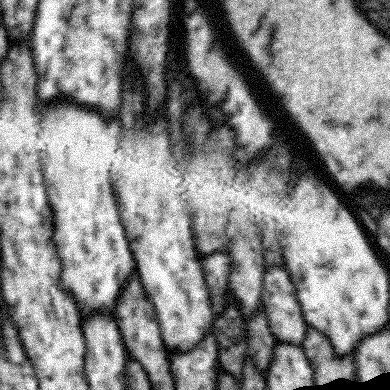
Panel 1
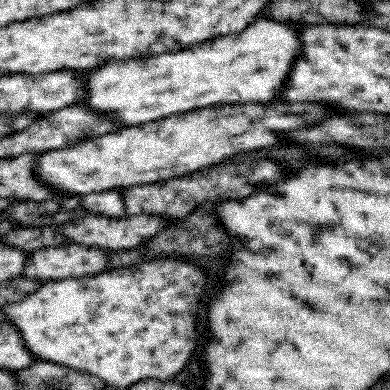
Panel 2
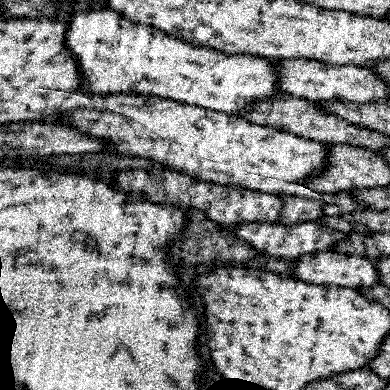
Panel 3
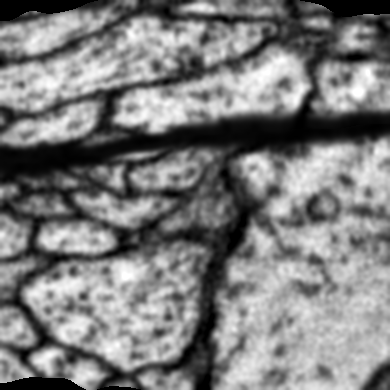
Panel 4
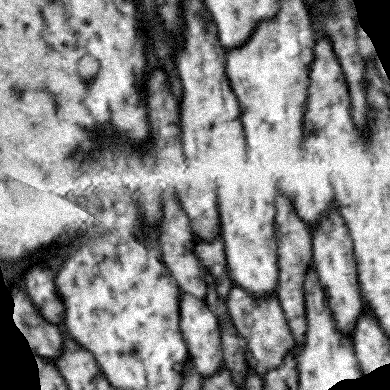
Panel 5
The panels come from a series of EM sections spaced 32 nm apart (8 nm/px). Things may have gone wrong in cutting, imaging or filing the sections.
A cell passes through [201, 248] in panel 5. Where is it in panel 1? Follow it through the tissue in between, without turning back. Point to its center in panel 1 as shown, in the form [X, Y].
[217, 264]

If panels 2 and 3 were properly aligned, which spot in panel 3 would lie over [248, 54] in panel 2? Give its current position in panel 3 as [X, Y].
[123, 45]

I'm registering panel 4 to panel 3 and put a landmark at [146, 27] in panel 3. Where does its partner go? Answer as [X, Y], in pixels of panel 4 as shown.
[227, 66]

